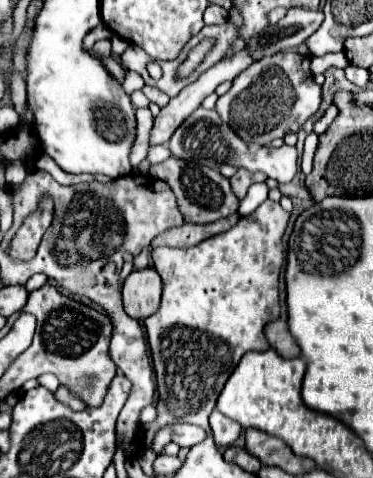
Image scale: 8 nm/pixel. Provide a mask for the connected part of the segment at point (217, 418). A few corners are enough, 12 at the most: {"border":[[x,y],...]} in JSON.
{"border":[[222,412],[210,414],[218,446],[232,446],[242,426]]}

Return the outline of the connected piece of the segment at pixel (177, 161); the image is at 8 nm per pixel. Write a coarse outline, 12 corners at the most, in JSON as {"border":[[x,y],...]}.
{"border":[[194,160],[150,168],[176,194],[184,222],[238,210],[228,178]]}

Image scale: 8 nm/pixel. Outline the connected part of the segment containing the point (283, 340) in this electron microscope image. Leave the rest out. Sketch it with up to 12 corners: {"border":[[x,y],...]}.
{"border":[[284,318],[266,324],[270,346],[284,358],[300,356],[300,346]]}

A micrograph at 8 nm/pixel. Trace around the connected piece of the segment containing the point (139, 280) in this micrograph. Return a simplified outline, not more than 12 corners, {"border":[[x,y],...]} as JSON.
{"border":[[154,268],[134,270],[122,288],[134,320],[158,312],[162,280]]}

